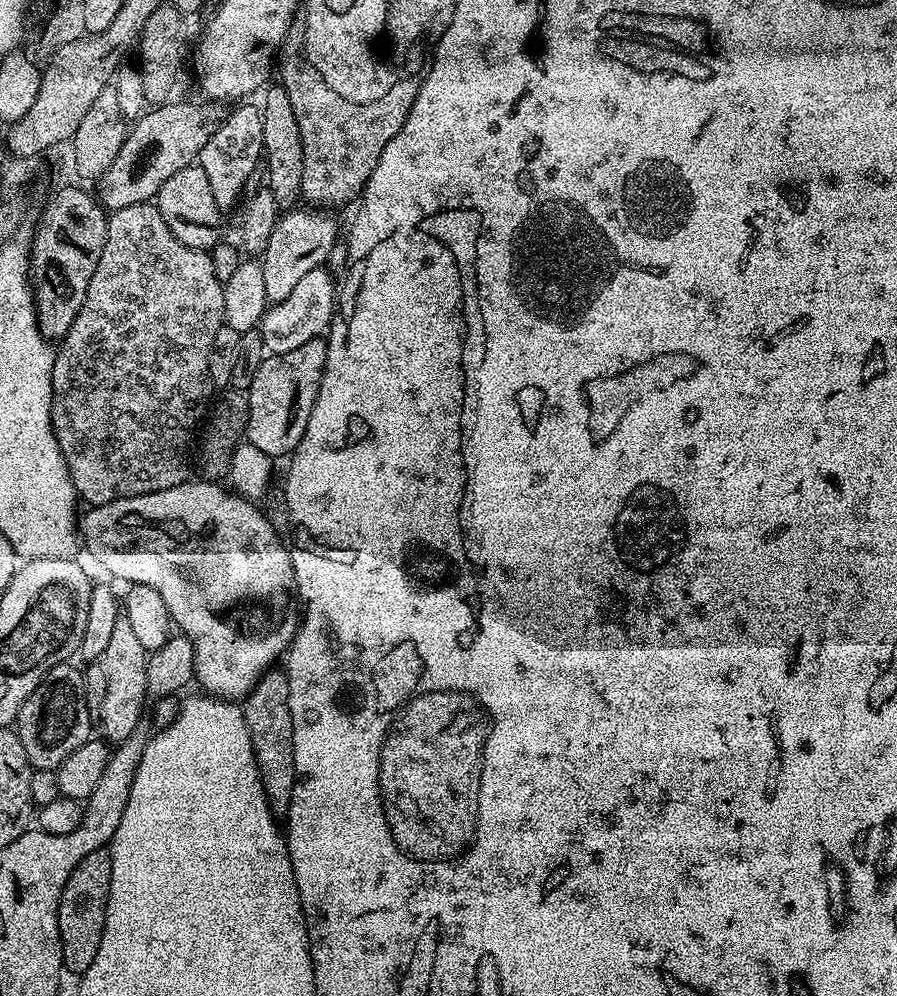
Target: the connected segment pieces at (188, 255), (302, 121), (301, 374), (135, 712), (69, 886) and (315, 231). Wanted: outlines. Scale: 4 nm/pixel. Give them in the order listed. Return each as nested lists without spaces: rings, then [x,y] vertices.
[[[155,203],[118,208],[108,216],[106,246],[102,246],[102,258],[98,258],[94,278],[90,278],[90,286],[86,286],[86,302],[82,302],[74,324],[59,341],[52,357],[52,429],[62,450],[62,458],[70,470],[77,497],[83,503],[85,500],[85,505],[95,506],[122,498],[134,498],[138,494],[154,494],[158,490],[170,490],[170,486],[178,486],[189,479],[190,473],[184,465],[188,460],[188,447],[191,444],[193,447],[198,425],[205,419],[206,409],[214,396],[214,385],[208,371],[214,334],[218,334],[220,325],[224,323],[223,293],[224,285],[218,274],[214,274],[211,255],[205,249],[191,248],[178,242],[178,238],[170,234],[166,218],[162,218]]]
[[[396,86],[394,88],[394,92],[390,92],[388,96],[378,96],[375,99],[380,100],[380,104],[376,104],[374,108],[366,107],[366,110],[362,110],[362,104],[358,105],[358,110],[356,110],[356,114],[360,116],[360,118],[342,118],[342,114],[340,116],[336,116],[336,118],[326,118],[326,112],[318,112],[318,110],[314,110],[314,112],[308,112],[310,108],[306,108],[306,110],[298,110],[298,106],[304,106],[304,102],[298,102],[300,98],[294,94],[294,96],[288,96],[290,98],[290,107],[294,110],[294,118],[298,118],[298,134],[302,134],[302,186],[300,187],[300,195],[306,201],[309,200],[309,205],[312,206],[324,206],[320,204],[348,204],[357,199],[363,193],[364,187],[366,186],[366,182],[370,178],[370,174],[374,174],[374,166],[378,166],[378,158],[382,158],[382,150],[386,146],[386,142],[390,142],[390,138],[394,138],[394,134],[398,134],[398,130],[402,130],[402,122],[406,122],[406,118],[410,114],[410,106],[414,106],[414,98],[416,97],[412,92],[406,92],[408,88],[402,88],[402,86]]]
[[[317,338],[298,346],[296,350],[286,350],[286,354],[265,355],[264,359],[260,361],[260,365],[256,367],[252,384],[246,390],[248,397],[246,440],[247,443],[258,446],[258,450],[262,450],[262,454],[279,458],[279,456],[287,457],[295,452],[298,442],[310,422],[310,410],[314,410],[314,402],[318,398],[320,379],[326,366],[327,349],[327,343],[323,339]]]
[[[121,614],[118,622],[114,622],[114,631],[109,644],[106,645],[106,654],[102,654],[98,661],[102,670],[106,670],[107,679],[106,695],[98,713],[98,728],[99,731],[100,728],[104,731],[103,739],[113,745],[120,745],[123,740],[130,738],[130,734],[134,734],[136,728],[141,727],[140,715],[144,712],[144,703],[149,703],[150,700],[146,686],[146,666],[149,655],[149,652],[142,646],[141,640],[136,637],[136,631],[132,629],[130,622]]]
[[[107,847],[94,850],[74,866],[70,878],[60,895],[58,906],[58,930],[62,941],[62,958],[67,971],[83,974],[94,962],[98,946],[102,942],[102,930],[106,922],[106,906],[110,894],[110,874],[112,873],[112,854]]]
[[[288,210],[281,215],[274,226],[274,234],[270,234],[270,242],[262,254],[262,279],[266,286],[266,298],[272,304],[282,302],[282,298],[290,295],[290,290],[310,270],[324,266],[331,247],[338,241],[336,220],[332,216],[323,216],[323,211],[296,212]]]

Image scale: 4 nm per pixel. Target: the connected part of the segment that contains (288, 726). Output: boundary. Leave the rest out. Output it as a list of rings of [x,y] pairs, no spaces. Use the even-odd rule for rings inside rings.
[[[269,670],[257,684],[249,690],[242,701],[246,730],[250,730],[250,742],[254,750],[256,765],[260,771],[262,790],[273,813],[284,814],[292,801],[292,791],[296,785],[294,770],[294,726],[290,714],[290,682],[287,671]]]

